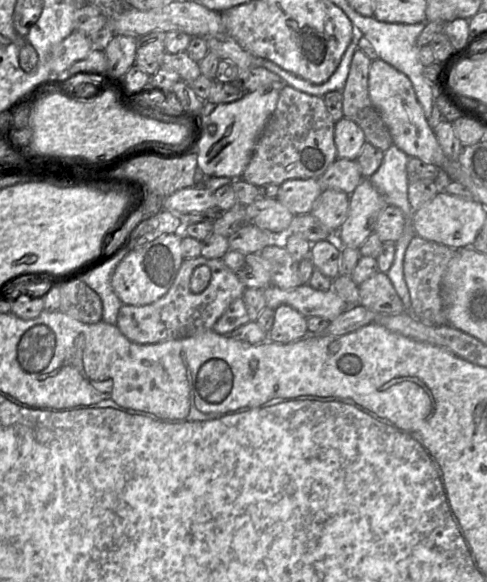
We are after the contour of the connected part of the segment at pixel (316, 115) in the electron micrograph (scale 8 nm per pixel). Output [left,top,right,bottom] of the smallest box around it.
[241,85,338,186]

